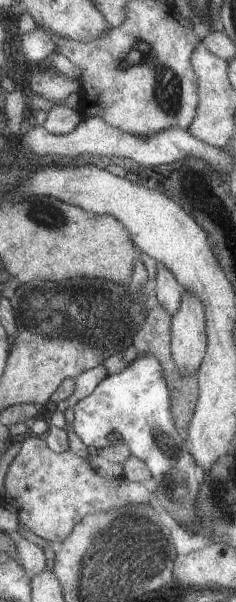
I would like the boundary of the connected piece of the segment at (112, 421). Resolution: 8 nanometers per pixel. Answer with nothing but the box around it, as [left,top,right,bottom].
[73,353,210,555]

